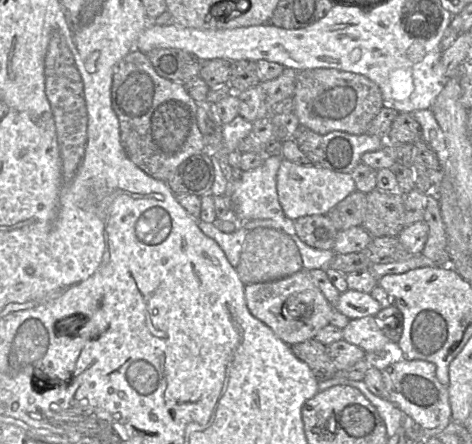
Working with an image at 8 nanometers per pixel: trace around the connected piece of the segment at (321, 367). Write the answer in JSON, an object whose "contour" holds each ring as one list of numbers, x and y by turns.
{"contour":[[311,339,290,347,292,353,309,366,318,382,336,376,337,369,328,355,327,346,324,344]]}

